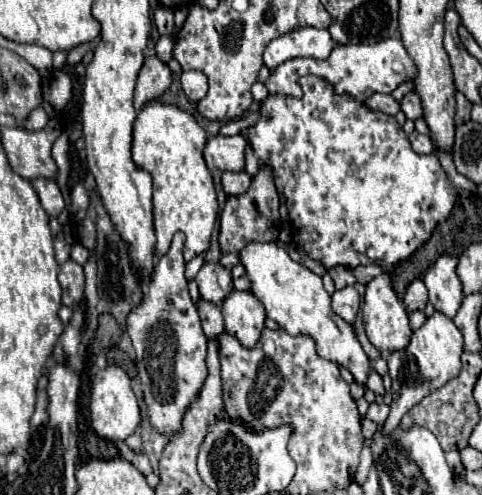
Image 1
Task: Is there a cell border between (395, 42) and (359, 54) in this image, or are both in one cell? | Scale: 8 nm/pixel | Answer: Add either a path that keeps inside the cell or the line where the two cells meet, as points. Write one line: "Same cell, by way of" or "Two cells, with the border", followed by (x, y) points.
Same cell, by way of (377, 55)

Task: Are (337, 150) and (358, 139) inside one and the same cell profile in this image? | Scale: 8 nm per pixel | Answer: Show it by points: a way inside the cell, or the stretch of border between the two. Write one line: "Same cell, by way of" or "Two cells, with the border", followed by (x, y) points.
Same cell, by way of (346, 143)

